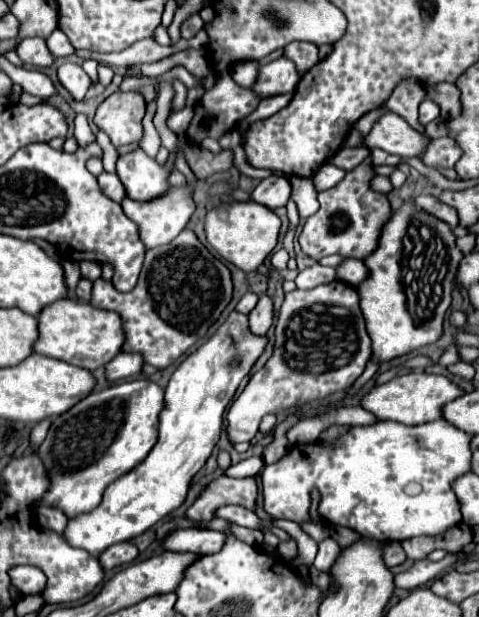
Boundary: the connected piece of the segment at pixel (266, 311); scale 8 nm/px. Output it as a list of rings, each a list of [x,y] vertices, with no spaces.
[[[267,295],[259,297],[259,303],[249,313],[249,329],[253,335],[265,335],[273,321],[273,303]]]

